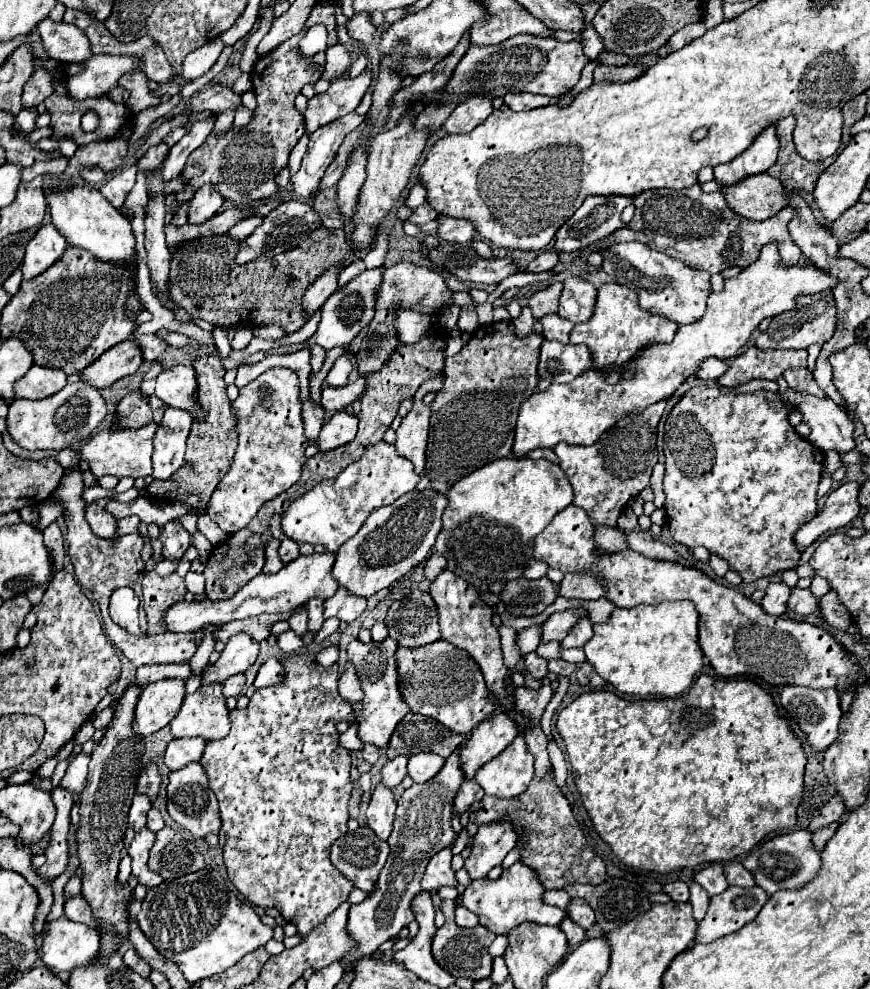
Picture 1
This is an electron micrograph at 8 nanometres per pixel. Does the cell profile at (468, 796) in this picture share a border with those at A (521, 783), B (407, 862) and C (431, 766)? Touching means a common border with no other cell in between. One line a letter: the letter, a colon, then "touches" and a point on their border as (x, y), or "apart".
A: touches (480, 786)
B: touches (455, 794)
C: apart

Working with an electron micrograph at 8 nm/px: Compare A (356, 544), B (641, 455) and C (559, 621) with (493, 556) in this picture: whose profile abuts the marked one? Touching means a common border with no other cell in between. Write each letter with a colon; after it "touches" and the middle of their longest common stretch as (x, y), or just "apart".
A: touches (441, 521)
B: touches (568, 481)
C: apart

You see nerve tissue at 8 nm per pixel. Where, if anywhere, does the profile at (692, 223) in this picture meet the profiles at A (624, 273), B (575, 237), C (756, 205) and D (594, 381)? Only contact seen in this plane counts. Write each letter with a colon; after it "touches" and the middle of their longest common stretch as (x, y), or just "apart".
A: touches (659, 251)
B: touches (614, 232)
C: touches (747, 217)
D: touches (779, 256)

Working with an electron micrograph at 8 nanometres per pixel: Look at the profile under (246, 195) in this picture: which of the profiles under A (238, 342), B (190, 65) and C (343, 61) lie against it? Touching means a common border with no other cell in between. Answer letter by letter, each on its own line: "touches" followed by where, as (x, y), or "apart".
A: apart
B: apart
C: touches (324, 64)

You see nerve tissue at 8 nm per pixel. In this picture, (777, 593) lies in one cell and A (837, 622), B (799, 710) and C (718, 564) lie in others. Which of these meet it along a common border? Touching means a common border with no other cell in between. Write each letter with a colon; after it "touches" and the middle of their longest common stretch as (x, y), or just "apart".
A: apart
B: apart
C: apart

